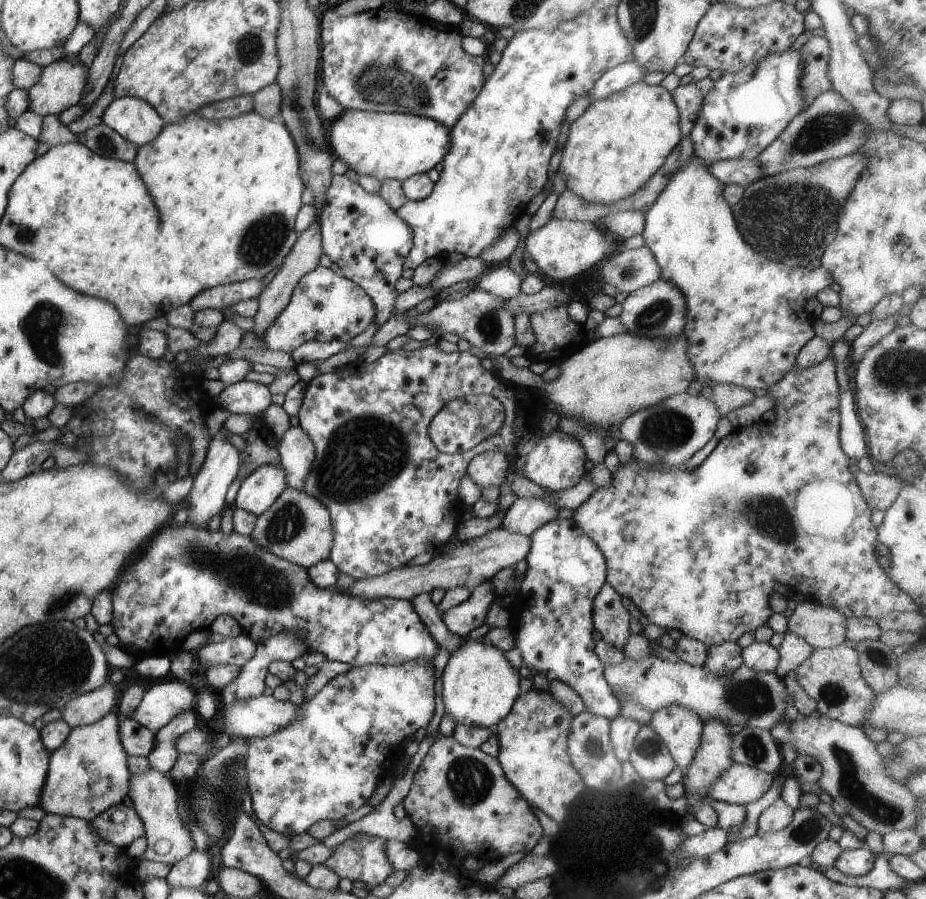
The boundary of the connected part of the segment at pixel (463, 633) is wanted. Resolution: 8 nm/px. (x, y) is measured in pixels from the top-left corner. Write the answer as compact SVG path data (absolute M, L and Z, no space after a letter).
M490 580L482 582L470 592L467 600L449 608L440 617L451 634L465 639L471 630L484 622L486 612L495 598Z

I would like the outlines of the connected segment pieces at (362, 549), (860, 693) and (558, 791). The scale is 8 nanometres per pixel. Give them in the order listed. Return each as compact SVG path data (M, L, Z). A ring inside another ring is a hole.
M436 345L427 346L421 349L415 349L412 351L405 351L403 349L386 351L383 356L377 358L374 362L363 363L359 361L349 363L344 367L339 367L332 372L327 372L324 374L318 374L307 382L304 387L304 393L302 395L301 404L297 412L297 424L305 431L305 434L311 439L314 446L315 458L311 463L311 468L309 469L309 474L305 479L302 492L316 498L325 508L329 511L330 521L332 524L332 540L329 551L328 559L337 567L338 572L343 572L347 576L351 576L355 581L359 579L373 578L374 576L379 576L389 572L391 569L396 569L406 565L413 556L417 554L428 552L431 555L435 555L438 549L450 539L450 536L458 530L460 525L459 521L459 510L461 505L457 498L457 486L459 486L459 480L466 474L466 466L469 461L480 452L490 451L493 449L502 449L504 454L507 456L509 463L509 456L515 453L515 457L512 458L514 473L527 478L531 482L538 484L541 487L548 488L553 491L562 491L565 488L571 488L575 486L579 480L581 480L582 475L585 473L587 468L587 458L585 458L584 448L578 440L575 440L567 434L561 432L558 429L551 431L549 434L543 437L538 437L533 429L529 429L531 433L520 435L515 431L513 424L515 424L515 417L518 415L517 410L517 400L520 393L529 393L523 389L519 389L518 386L511 382L506 382L501 378L496 371L486 370L479 365L480 359L469 352L451 352L448 354L442 353L437 350ZM461 395L493 395L498 398L498 401L502 404L504 410L504 421L501 428L482 440L479 444L473 446L469 450L462 453L457 453L456 455L449 455L448 453L439 452L435 445L431 442L428 437L428 424L430 420L439 412L439 409L447 404L450 400L457 398Z
M843 644L828 649L814 647L809 658L796 666L793 672L804 693L815 701L817 712L852 727L859 727L868 717L876 696L861 676L855 649Z
M531 688L519 693L511 710L493 729L499 743L496 757L505 778L528 804L555 822L563 822L569 799L572 800L587 788L568 755L566 738L572 718L567 708L553 698L549 691Z

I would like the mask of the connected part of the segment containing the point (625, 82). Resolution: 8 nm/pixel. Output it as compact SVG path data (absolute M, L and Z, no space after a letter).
M633 60L606 70L590 88L588 92L591 96L590 102L640 81L645 74L647 74L646 70L637 61Z

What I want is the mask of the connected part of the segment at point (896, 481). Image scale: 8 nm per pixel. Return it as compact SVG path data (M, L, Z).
M857 471L854 477L861 491L861 496L874 512L875 510L887 510L891 506L899 494L906 473L895 478L875 471L870 473Z

